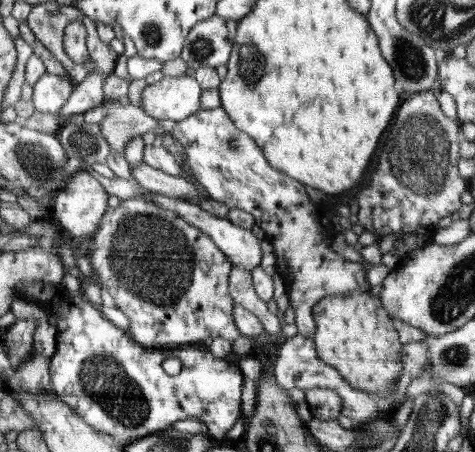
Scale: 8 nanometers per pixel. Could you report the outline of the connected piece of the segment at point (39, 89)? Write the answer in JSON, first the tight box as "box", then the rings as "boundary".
{"box":[32,73,74,115],"boundary":[[[46,73],[32,87],[32,101],[36,110],[59,115],[73,92],[74,83],[65,76]]]}

